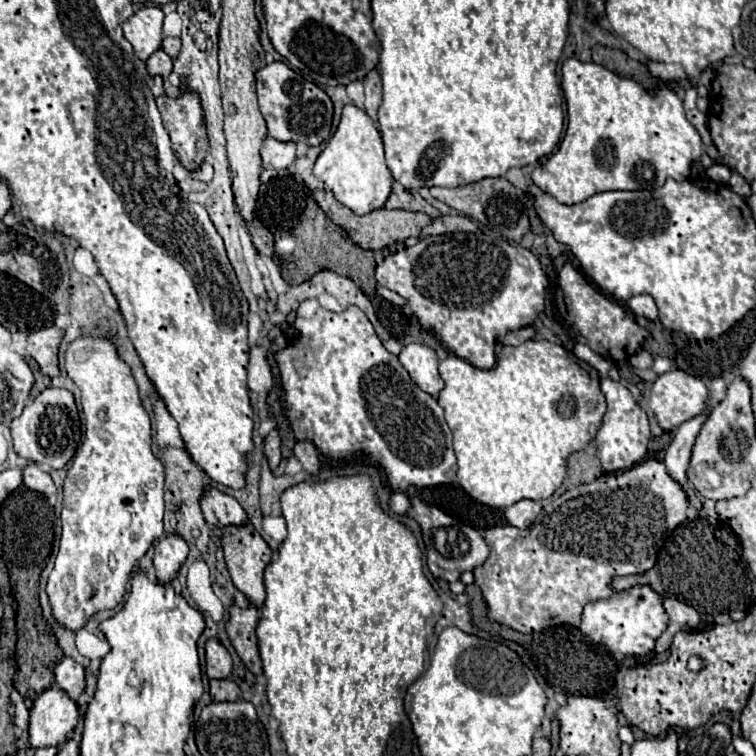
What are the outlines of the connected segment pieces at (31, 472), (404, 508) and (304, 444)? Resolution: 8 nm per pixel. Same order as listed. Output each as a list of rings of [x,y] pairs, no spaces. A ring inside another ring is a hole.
[[[30,464],[24,470],[24,484],[30,490],[36,490],[36,492],[40,492],[44,496],[54,496],[56,494],[56,484],[52,482],[50,474],[44,472],[38,464]]]
[[[396,492],[396,494],[392,494],[390,508],[392,508],[394,512],[398,512],[398,514],[406,514],[406,512],[412,508],[412,504],[410,504],[410,498],[408,498],[404,492]]]
[[[298,440],[296,446],[294,446],[294,456],[302,462],[302,466],[304,466],[306,472],[310,472],[310,474],[316,474],[316,472],[318,472],[318,462],[320,462],[320,458],[318,458],[316,448],[314,448],[312,442],[308,442],[308,440]]]

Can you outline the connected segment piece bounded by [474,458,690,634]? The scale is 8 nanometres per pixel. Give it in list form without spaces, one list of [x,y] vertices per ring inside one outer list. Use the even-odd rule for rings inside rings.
[[[650,458],[650,460],[644,460],[644,462],[636,464],[630,470],[616,472],[616,474],[602,474],[594,482],[582,484],[578,488],[572,488],[572,490],[564,492],[562,496],[546,502],[544,508],[542,508],[542,512],[538,514],[536,522],[526,532],[522,532],[522,530],[518,530],[514,526],[494,526],[494,528],[488,528],[486,530],[486,544],[490,548],[490,556],[488,556],[488,560],[480,568],[474,570],[476,584],[482,588],[482,594],[484,594],[486,602],[488,602],[488,616],[494,622],[506,624],[506,626],[510,626],[510,628],[514,628],[514,630],[518,630],[522,634],[540,632],[544,628],[560,626],[560,624],[580,626],[580,620],[582,620],[580,616],[582,616],[582,610],[584,610],[586,602],[610,598],[614,594],[614,588],[612,588],[614,578],[618,578],[618,576],[630,576],[630,574],[642,574],[642,572],[648,572],[656,564],[656,552],[660,550],[660,544],[664,544],[664,536],[668,536],[668,532],[672,532],[672,528],[678,528],[682,522],[688,520],[688,516],[686,516],[688,506],[690,506],[690,502],[688,502],[686,492],[682,490],[682,486],[668,474],[668,470],[666,470],[666,466],[662,462]]]

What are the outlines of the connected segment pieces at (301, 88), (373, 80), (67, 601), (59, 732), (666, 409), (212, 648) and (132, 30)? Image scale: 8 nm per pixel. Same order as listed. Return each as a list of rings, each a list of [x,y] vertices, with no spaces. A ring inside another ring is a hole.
[[[272,62],[256,72],[260,112],[268,124],[268,134],[282,142],[306,142],[318,146],[332,134],[332,102],[314,82],[304,80],[284,62]]]
[[[372,70],[366,78],[364,78],[364,90],[366,90],[366,102],[364,108],[368,112],[368,116],[378,122],[378,108],[382,104],[382,80],[378,70]]]
[[[112,336],[76,338],[66,350],[66,372],[82,392],[86,428],[82,444],[76,449],[64,482],[62,540],[46,592],[56,620],[66,628],[78,632],[94,612],[110,610],[120,604],[126,594],[132,568],[146,554],[152,542],[162,538],[162,488],[166,474],[162,460],[152,452],[150,416],[142,406],[138,384],[132,376],[130,366],[118,356],[118,348]],[[102,408],[106,410],[106,420],[98,418],[98,412]]]
[[[56,684],[50,686],[48,690],[44,690],[32,704],[30,708],[30,744],[34,748],[42,748],[42,746],[60,746],[62,742],[68,740],[70,732],[78,726],[80,722],[80,712],[76,702]]]
[[[670,370],[656,378],[648,406],[664,430],[678,428],[682,422],[700,414],[706,406],[708,388],[684,370]]]
[[[210,638],[206,642],[206,674],[208,678],[226,678],[232,672],[232,656],[230,652],[216,640]]]
[[[146,6],[122,24],[124,38],[132,44],[134,54],[144,62],[162,44],[162,20],[164,14],[160,8]]]

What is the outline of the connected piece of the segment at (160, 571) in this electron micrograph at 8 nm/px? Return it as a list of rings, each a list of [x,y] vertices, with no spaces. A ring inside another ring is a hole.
[[[172,532],[166,538],[162,538],[154,552],[154,568],[158,580],[164,584],[174,580],[180,566],[186,562],[186,556],[188,556],[188,544],[180,534]]]

